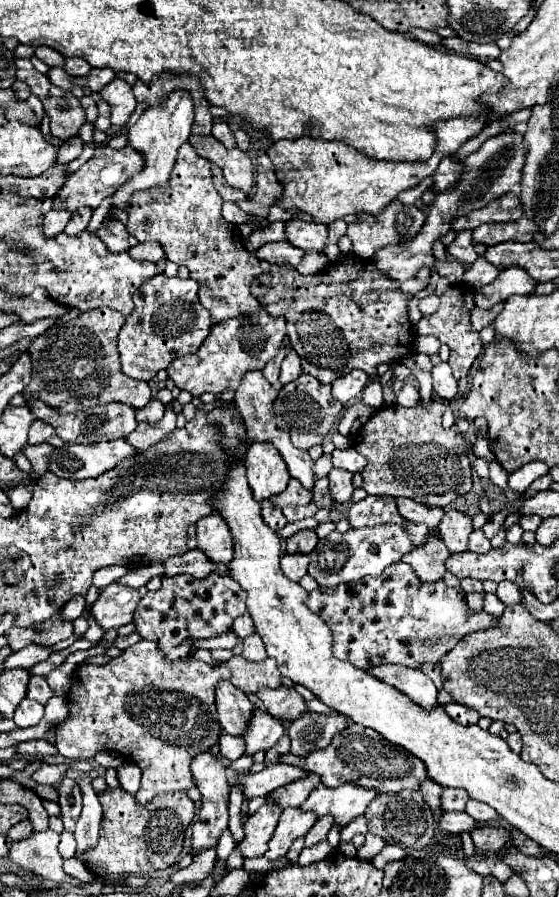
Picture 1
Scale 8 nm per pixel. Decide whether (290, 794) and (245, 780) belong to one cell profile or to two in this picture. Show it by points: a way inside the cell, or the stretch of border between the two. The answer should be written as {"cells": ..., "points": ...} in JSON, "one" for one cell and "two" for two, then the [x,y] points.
{"cells":"two","points":[[265,798],[275,789],[290,785],[293,781],[298,781],[300,778],[305,778],[308,772]]}

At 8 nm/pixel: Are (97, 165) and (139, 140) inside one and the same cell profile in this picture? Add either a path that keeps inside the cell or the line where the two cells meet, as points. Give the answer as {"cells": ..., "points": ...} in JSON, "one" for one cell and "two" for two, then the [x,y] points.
{"cells":"two","points":[[111,197],[121,185],[130,181],[131,177],[134,177],[144,167],[143,157],[135,149],[127,146]]}

